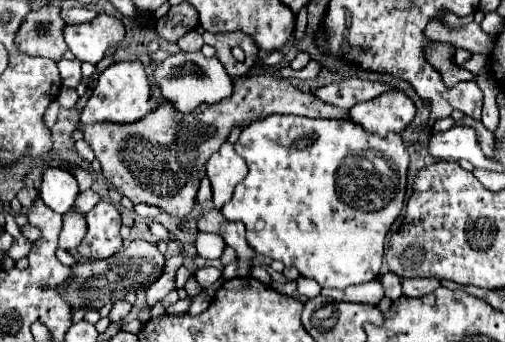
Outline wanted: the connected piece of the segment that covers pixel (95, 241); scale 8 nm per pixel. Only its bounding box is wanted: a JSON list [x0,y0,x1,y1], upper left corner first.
[79,202,123,258]

